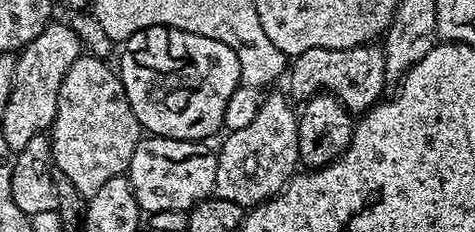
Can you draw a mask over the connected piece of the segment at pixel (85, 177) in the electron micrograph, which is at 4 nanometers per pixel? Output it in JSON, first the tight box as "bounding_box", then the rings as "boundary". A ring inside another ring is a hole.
{"bounding_box":[49,55,141,198],"boundary":[[[80,55],[65,71],[57,95],[56,115],[49,130],[51,160],[82,193],[91,198],[109,179],[124,176],[131,168],[133,151],[141,140],[141,126],[129,107],[119,74],[99,57]]]}

